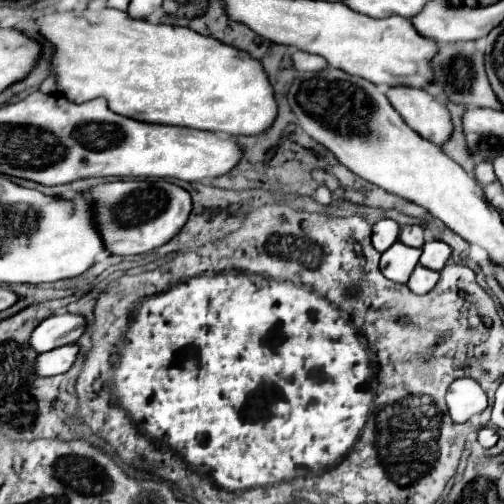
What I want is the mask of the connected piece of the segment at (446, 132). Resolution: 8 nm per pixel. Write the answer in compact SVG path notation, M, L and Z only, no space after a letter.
M388 89L386 93L392 107L420 137L436 145L444 145L450 139L454 131L450 111L436 97L422 89Z

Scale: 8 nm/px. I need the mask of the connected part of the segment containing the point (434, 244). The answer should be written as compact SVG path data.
M426 241L422 245L420 265L428 267L428 269L434 269L434 271L440 271L446 265L450 253L452 253L452 249L446 243L442 243L442 241Z

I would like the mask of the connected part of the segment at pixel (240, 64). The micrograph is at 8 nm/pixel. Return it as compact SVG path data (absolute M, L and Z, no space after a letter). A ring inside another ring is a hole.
M74 9L40 17L38 29L50 43L54 43L58 91L70 101L84 103L104 97L114 113L122 113L138 121L216 131L230 137L260 135L268 131L278 117L278 103L262 61L248 55L248 51L234 49L232 45L220 43L214 37L204 37L188 27L136 21L118 9Z

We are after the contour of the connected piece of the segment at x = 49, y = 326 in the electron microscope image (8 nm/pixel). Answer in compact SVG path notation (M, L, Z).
M50 315L34 329L28 343L36 353L46 353L50 349L76 343L84 331L84 325L86 321L80 315Z

